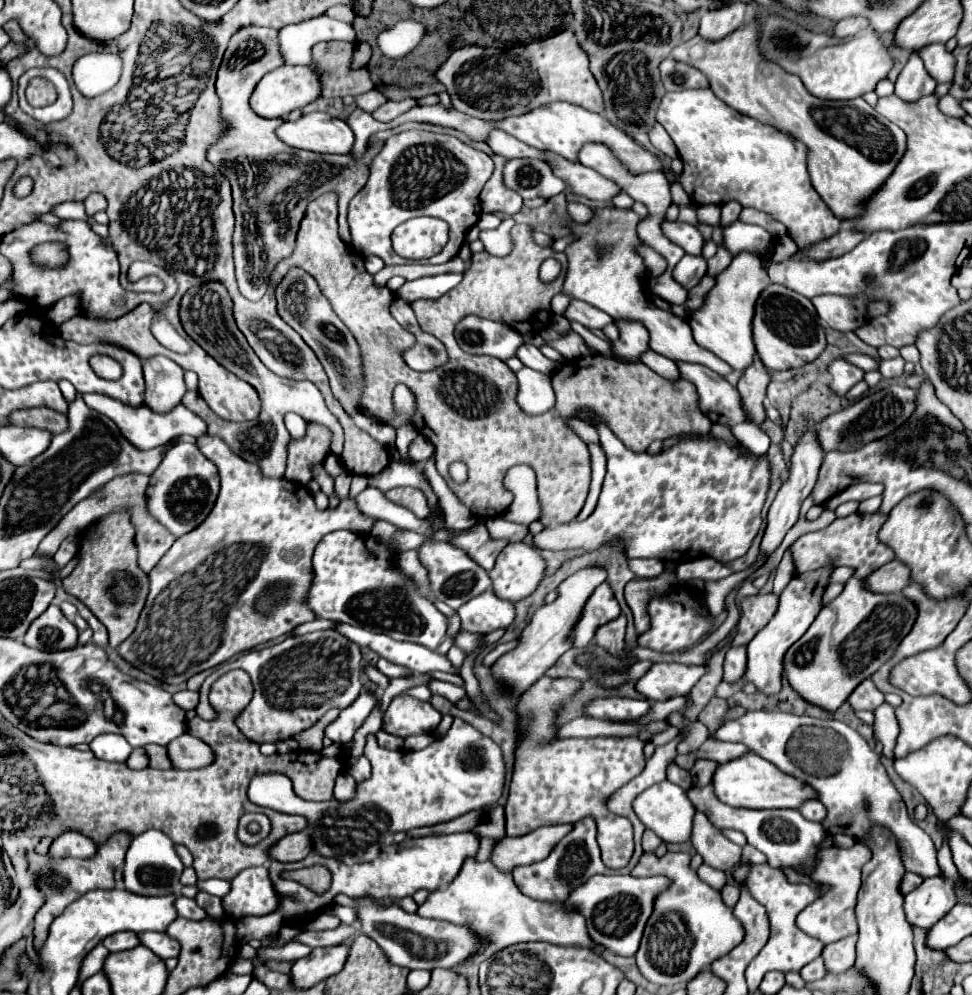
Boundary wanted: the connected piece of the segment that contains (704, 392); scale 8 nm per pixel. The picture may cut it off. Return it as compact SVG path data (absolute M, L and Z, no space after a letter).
M675 362L679 376L697 386L699 410L715 424L735 426L745 422L745 414L739 404L739 392L725 378L711 372L707 366L691 362Z

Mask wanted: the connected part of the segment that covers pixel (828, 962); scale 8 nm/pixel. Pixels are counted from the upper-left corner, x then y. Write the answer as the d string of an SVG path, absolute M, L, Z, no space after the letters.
M847 936L847 938L843 938L839 942L833 942L833 944L827 944L823 948L821 958L825 962L827 972L843 974L843 972L847 972L853 966L855 942L857 942L857 936Z

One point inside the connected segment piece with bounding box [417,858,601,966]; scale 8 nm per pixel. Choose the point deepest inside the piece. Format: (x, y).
(482, 899)

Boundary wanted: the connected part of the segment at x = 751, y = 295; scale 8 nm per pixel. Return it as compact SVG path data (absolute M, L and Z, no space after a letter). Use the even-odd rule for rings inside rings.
M741 252L731 264L715 276L715 286L705 294L703 306L689 314L689 326L695 342L725 360L733 370L745 370L755 360L755 346L751 340L753 308L759 292L769 284L769 276L759 260L749 252Z

